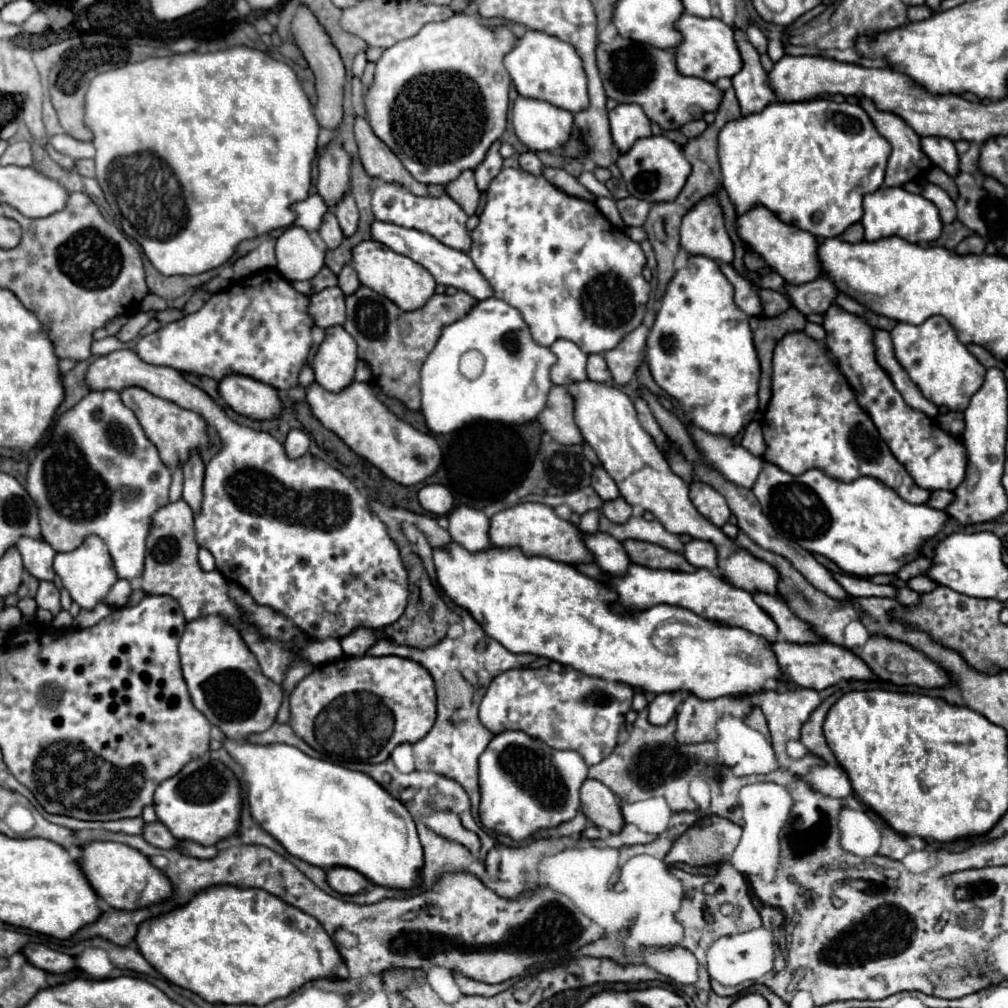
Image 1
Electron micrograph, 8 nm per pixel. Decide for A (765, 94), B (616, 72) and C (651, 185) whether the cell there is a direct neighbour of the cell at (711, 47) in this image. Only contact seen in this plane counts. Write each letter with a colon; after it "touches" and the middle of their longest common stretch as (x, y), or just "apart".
A: touches (740, 54)
B: touches (690, 75)
C: apart

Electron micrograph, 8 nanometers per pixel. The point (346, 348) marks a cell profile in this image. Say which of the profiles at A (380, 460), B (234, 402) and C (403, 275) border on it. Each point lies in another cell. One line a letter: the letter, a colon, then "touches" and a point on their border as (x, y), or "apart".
A: touches (332, 391)
B: apart
C: apart

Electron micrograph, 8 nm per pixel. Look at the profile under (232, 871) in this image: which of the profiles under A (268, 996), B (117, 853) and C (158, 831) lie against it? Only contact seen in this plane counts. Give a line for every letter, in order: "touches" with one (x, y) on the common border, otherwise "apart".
A: touches (270, 893)
B: touches (126, 845)
C: touches (160, 848)

